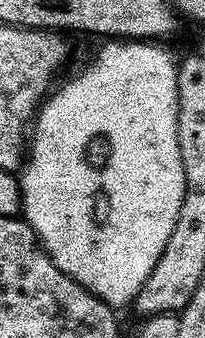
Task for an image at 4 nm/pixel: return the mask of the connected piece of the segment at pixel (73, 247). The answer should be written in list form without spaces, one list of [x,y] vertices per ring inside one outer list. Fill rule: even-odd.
[[[109,39],[104,44],[105,46],[74,77],[67,78],[62,85],[60,82],[38,108],[36,118],[31,125],[27,160],[19,173],[21,207],[24,220],[29,222],[37,235],[37,240],[45,248],[49,258],[59,267],[59,271],[63,271],[71,280],[79,282],[84,289],[91,291],[91,295],[95,295],[103,303],[114,307],[132,306],[143,283],[147,283],[151,271],[155,271],[155,263],[159,263],[163,247],[167,247],[167,239],[171,239],[171,227],[175,227],[175,219],[179,215],[179,203],[183,203],[185,176],[177,138],[178,62],[175,57],[173,61],[172,55],[161,46],[164,44],[154,43],[149,39]]]

